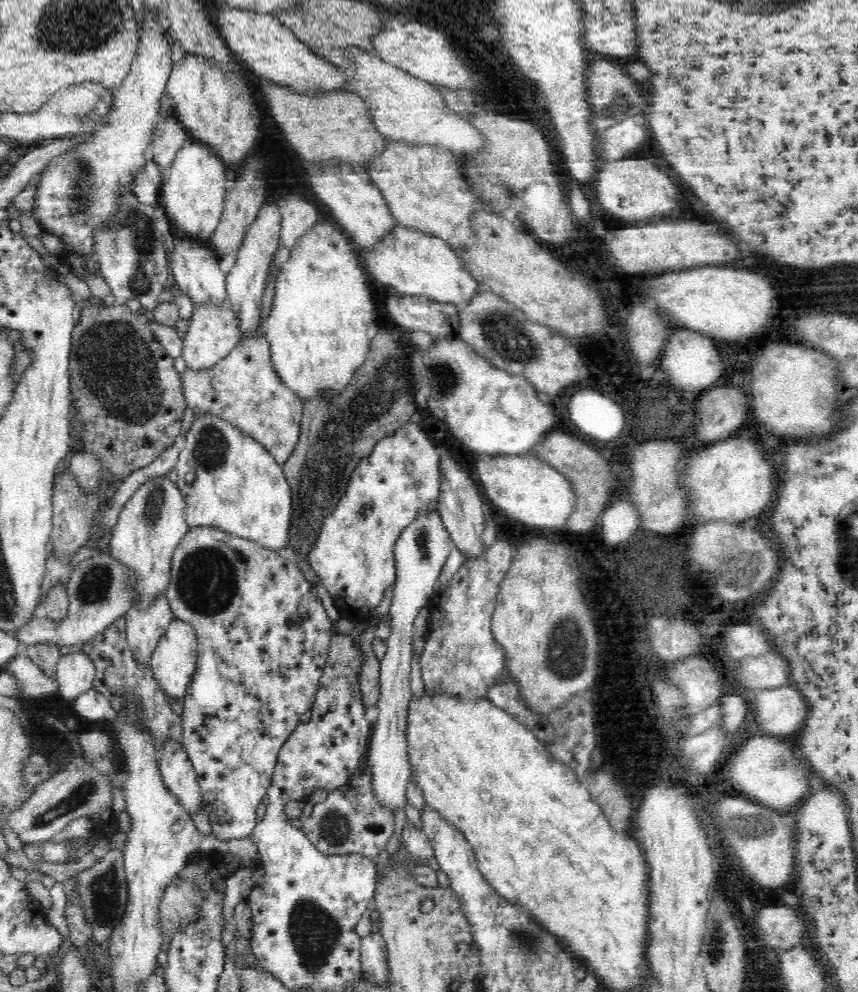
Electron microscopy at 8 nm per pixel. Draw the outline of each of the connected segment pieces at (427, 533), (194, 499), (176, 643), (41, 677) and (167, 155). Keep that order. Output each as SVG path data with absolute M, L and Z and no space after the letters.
M434 510L426 516L418 516L407 527L395 545L397 576L394 580L393 598L390 606L391 634L388 637L383 656L380 658L380 696L376 708L379 711L376 723L372 725L368 750L368 766L372 768L372 783L378 799L392 810L404 810L406 806L406 784L413 774L408 753L408 719L412 668L413 622L422 606L426 606L437 589L436 582L447 562L452 546L450 536L439 513Z
M214 416L194 418L192 428L186 432L184 446L175 468L178 489L185 496L185 517L189 528L215 528L242 539L252 540L263 548L274 551L289 546L294 516L292 487L288 483L283 465L278 464L257 440Z
M175 618L163 632L160 640L156 643L149 664L152 666L155 678L168 698L175 698L182 701L194 677L197 668L199 652L197 649L197 634L194 625Z
M16 656L6 667L20 681L20 685L22 685L21 696L23 698L50 696L54 692L59 692L56 676L47 676L45 671L30 658Z
M172 112L154 128L153 132L155 139L150 144L149 154L162 168L168 168L176 156L176 151L190 140L190 133Z

